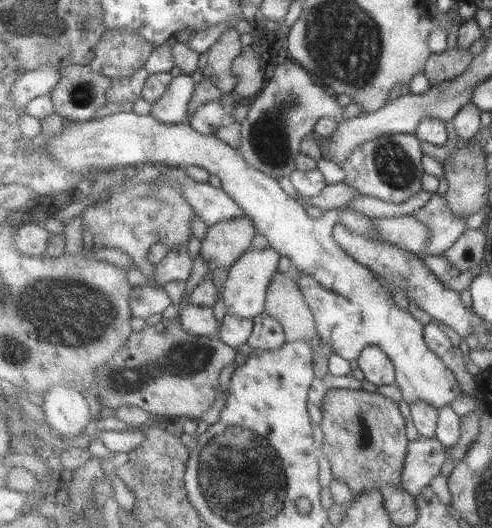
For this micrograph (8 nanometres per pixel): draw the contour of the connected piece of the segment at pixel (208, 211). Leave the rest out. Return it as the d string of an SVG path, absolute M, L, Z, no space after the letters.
M161 167L160 179L176 185L190 202L198 218L209 227L222 220L244 217L244 209L221 187L196 182L181 167Z

